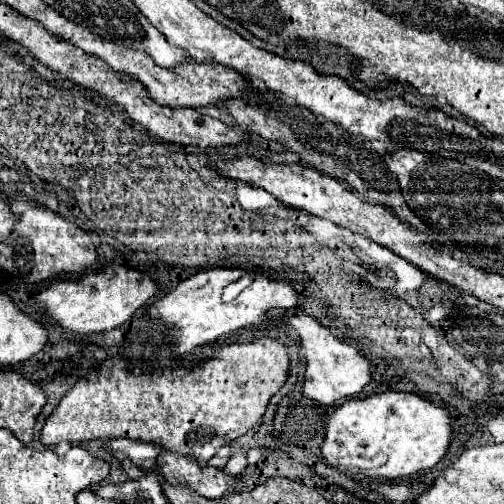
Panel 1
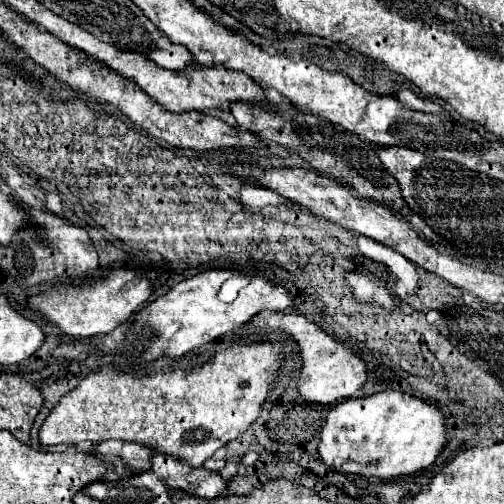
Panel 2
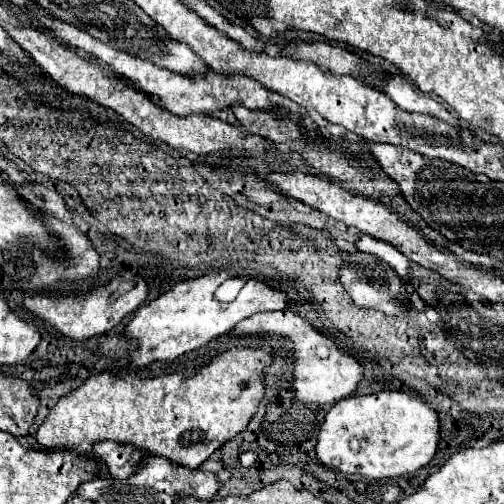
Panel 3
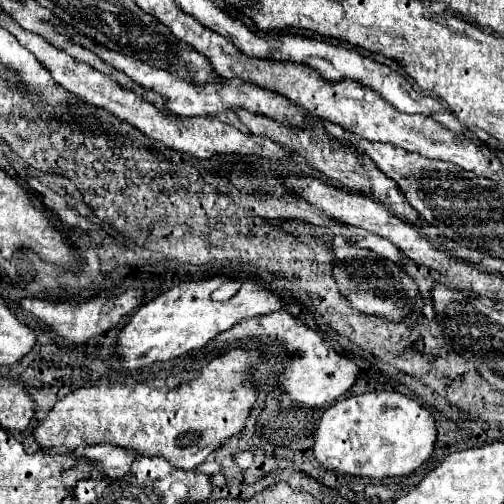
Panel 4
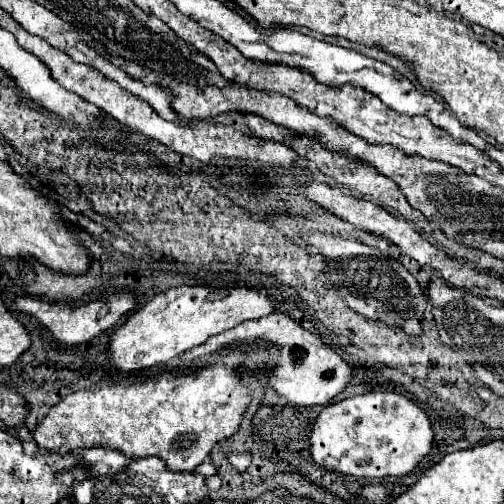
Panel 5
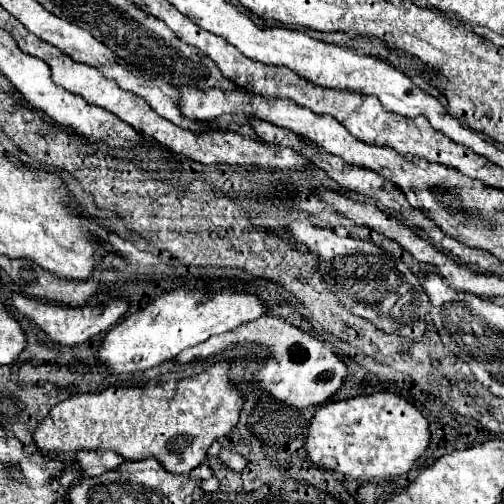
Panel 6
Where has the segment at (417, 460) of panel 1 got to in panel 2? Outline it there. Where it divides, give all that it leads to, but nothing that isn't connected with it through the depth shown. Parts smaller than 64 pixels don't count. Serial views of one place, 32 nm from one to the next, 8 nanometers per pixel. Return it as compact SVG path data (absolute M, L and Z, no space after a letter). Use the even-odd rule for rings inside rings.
M380 392L366 398L350 398L338 404L330 414L322 430L322 442L318 452L326 464L340 462L342 472L354 472L378 478L398 478L430 468L446 446L446 416L434 406L406 392Z

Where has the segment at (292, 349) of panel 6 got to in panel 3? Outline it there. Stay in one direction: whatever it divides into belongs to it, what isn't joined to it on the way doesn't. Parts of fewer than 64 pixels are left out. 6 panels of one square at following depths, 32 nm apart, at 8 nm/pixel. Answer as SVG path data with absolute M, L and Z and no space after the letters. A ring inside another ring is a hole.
M280 310L280 312L264 312L256 314L248 320L244 320L236 332L268 332L268 334L282 334L294 342L294 356L296 356L296 368L294 368L294 392L296 398L304 404L332 404L346 396L356 394L358 384L364 378L362 364L350 356L348 352L340 350L330 338L316 332L312 324L308 324L304 318L296 316L292 310Z

